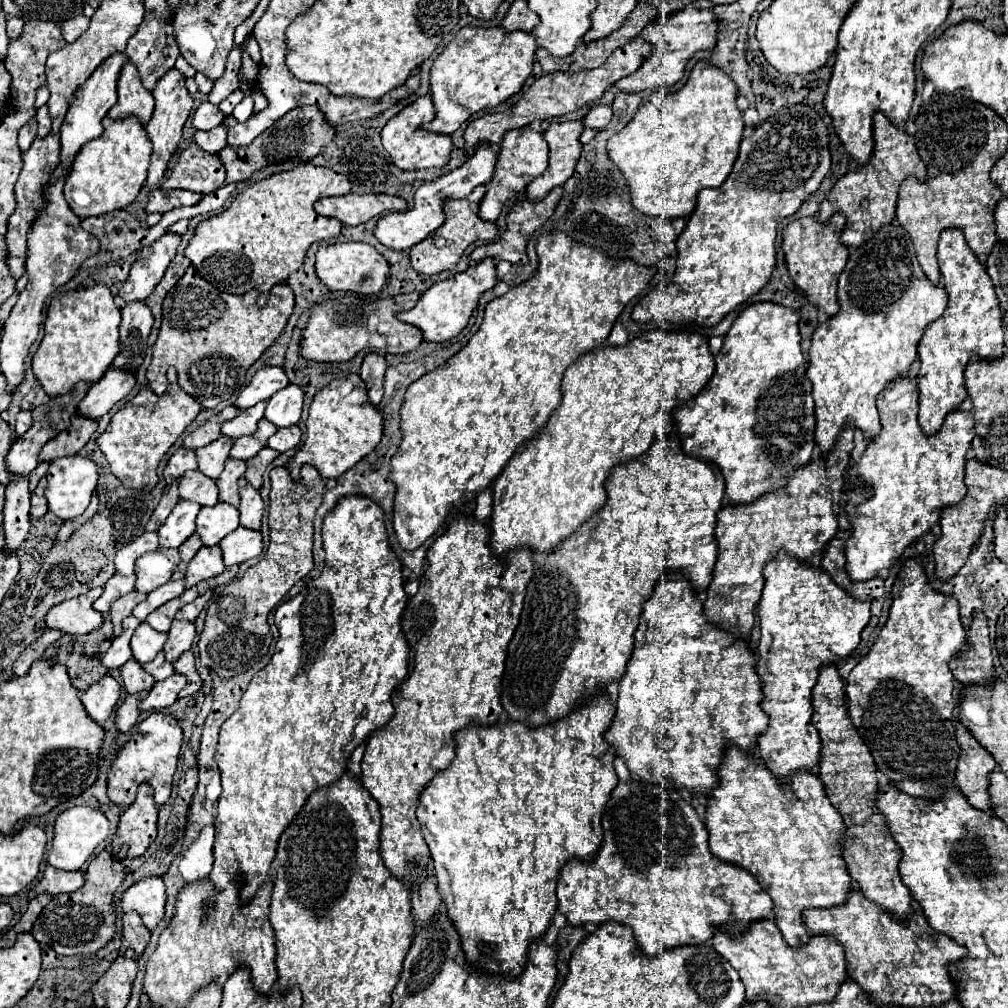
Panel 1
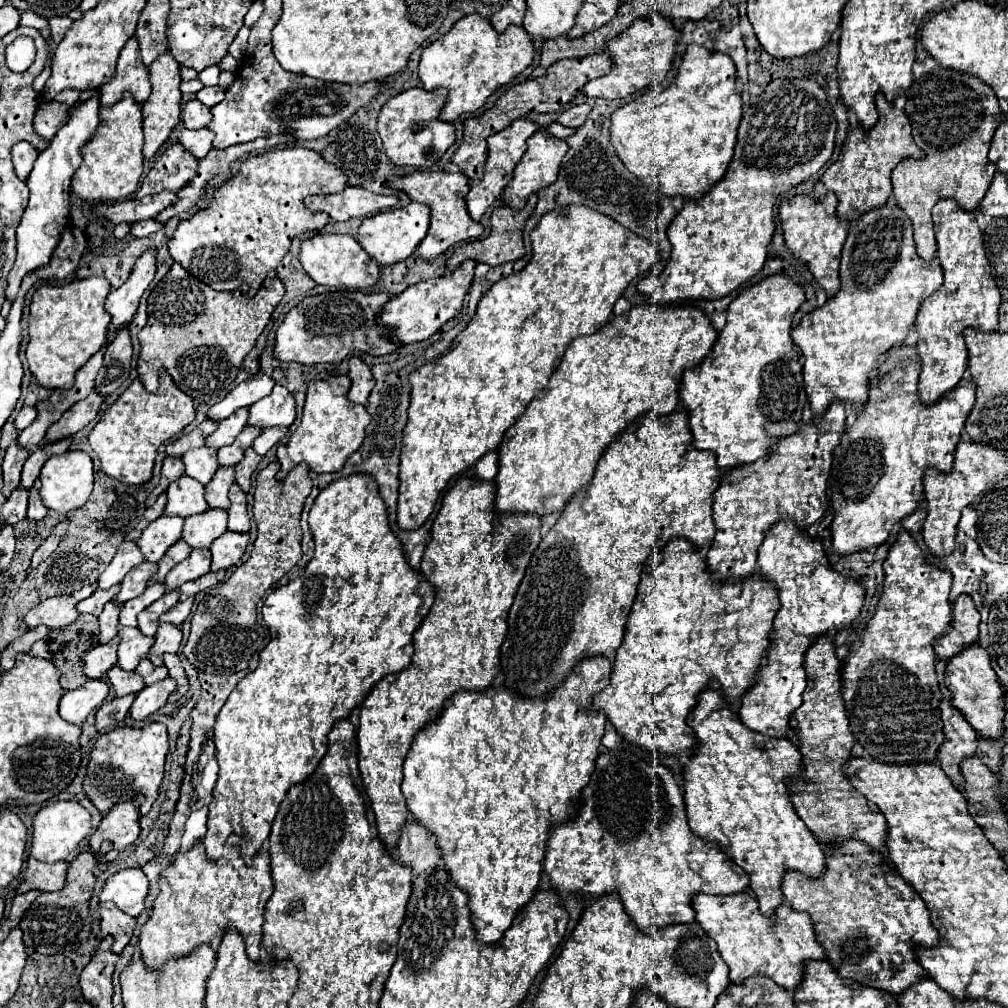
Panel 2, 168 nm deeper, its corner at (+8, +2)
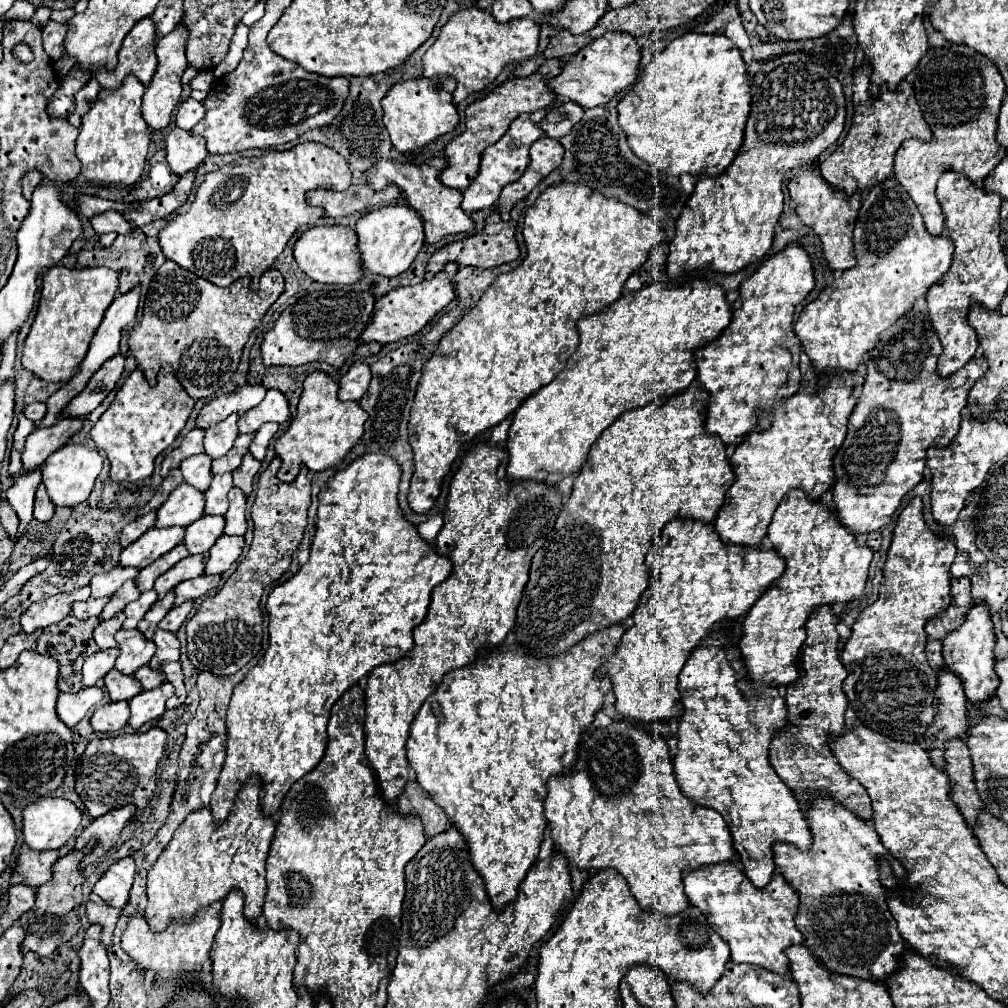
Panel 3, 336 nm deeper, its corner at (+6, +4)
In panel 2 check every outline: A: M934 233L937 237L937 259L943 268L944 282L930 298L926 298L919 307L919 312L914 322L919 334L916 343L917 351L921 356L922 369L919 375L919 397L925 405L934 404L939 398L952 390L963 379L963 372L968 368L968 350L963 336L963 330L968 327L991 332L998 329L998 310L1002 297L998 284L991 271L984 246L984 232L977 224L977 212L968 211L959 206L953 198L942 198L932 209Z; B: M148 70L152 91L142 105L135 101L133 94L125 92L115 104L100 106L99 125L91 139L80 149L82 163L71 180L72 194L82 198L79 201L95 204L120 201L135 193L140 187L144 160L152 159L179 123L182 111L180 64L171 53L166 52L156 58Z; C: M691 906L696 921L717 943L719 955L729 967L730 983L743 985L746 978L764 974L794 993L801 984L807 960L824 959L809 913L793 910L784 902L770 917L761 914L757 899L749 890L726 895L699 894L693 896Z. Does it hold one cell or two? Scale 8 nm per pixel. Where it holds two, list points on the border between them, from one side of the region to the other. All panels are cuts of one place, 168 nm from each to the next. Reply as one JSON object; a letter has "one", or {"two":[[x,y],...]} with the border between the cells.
{"A":"one","B":{"two":[[141,105],[141,128],[143,133],[141,152],[145,159]]},"C":"one"}

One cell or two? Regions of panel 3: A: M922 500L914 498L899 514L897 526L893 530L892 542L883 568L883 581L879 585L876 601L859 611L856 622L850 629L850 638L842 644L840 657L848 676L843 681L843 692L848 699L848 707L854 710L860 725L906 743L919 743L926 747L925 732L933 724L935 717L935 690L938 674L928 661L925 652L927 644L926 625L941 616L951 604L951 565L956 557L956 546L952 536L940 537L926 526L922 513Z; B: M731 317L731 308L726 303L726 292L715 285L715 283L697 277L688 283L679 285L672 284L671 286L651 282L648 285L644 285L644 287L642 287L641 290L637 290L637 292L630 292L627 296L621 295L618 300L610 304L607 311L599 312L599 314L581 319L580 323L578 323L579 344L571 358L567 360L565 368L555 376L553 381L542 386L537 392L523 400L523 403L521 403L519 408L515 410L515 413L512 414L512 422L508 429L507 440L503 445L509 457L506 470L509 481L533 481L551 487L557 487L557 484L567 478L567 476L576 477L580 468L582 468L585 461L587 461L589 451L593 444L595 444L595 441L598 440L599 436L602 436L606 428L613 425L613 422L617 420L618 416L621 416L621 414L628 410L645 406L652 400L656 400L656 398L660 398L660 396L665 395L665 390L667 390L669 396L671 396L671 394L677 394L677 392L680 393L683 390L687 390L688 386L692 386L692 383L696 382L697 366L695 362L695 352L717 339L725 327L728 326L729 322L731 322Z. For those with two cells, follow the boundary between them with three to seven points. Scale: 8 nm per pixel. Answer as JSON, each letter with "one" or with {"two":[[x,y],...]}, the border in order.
{"A":"one","B":"one"}

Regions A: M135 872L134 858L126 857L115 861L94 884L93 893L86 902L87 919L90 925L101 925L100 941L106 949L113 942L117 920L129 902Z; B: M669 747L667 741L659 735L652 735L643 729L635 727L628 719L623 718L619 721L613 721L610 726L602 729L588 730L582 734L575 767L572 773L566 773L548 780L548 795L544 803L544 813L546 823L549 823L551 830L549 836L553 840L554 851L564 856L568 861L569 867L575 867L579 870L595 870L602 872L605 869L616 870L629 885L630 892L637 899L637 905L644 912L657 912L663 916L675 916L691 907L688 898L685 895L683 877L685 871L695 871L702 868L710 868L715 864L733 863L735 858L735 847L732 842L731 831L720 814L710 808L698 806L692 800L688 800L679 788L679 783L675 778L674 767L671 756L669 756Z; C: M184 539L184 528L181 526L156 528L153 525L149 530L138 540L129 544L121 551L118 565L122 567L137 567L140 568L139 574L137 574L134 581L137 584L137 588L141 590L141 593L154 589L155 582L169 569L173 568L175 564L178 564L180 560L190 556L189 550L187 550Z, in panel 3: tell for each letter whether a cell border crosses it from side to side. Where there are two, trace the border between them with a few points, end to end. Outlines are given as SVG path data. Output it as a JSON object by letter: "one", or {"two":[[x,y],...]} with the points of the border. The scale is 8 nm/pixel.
{"A":{"two":[[93,893],[96,893],[109,905],[117,907],[121,911]]},"B":"one","C":{"two":[[182,542],[177,543],[140,569]]}}

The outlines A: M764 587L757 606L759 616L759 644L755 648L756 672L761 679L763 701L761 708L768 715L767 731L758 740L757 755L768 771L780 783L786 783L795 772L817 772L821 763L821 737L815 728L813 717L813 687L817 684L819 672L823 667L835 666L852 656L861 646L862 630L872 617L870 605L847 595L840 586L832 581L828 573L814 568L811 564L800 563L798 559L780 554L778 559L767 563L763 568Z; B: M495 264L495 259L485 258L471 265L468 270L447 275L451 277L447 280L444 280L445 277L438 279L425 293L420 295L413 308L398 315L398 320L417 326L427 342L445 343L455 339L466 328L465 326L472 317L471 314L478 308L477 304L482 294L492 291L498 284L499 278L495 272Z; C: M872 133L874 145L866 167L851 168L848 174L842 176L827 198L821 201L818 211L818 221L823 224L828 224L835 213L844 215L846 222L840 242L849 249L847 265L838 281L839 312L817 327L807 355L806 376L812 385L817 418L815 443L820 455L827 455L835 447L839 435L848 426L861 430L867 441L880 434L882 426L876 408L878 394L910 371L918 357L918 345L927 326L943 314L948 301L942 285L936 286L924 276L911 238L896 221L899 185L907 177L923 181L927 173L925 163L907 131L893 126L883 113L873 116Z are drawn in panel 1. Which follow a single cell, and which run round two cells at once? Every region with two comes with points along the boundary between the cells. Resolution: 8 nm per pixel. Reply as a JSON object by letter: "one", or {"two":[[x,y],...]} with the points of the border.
{"A":"one","B":"one","C":{"two":[[895,221],[883,226],[863,243],[849,250]]}}

